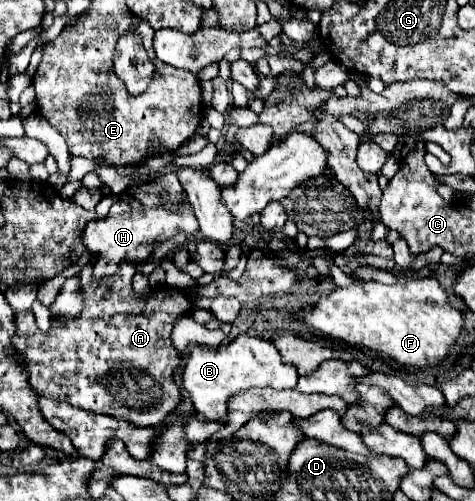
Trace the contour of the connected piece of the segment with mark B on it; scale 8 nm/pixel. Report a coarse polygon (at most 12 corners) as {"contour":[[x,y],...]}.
{"contour":[[272,342],[194,346],[182,382],[198,416],[224,422],[248,388],[296,388]]}

